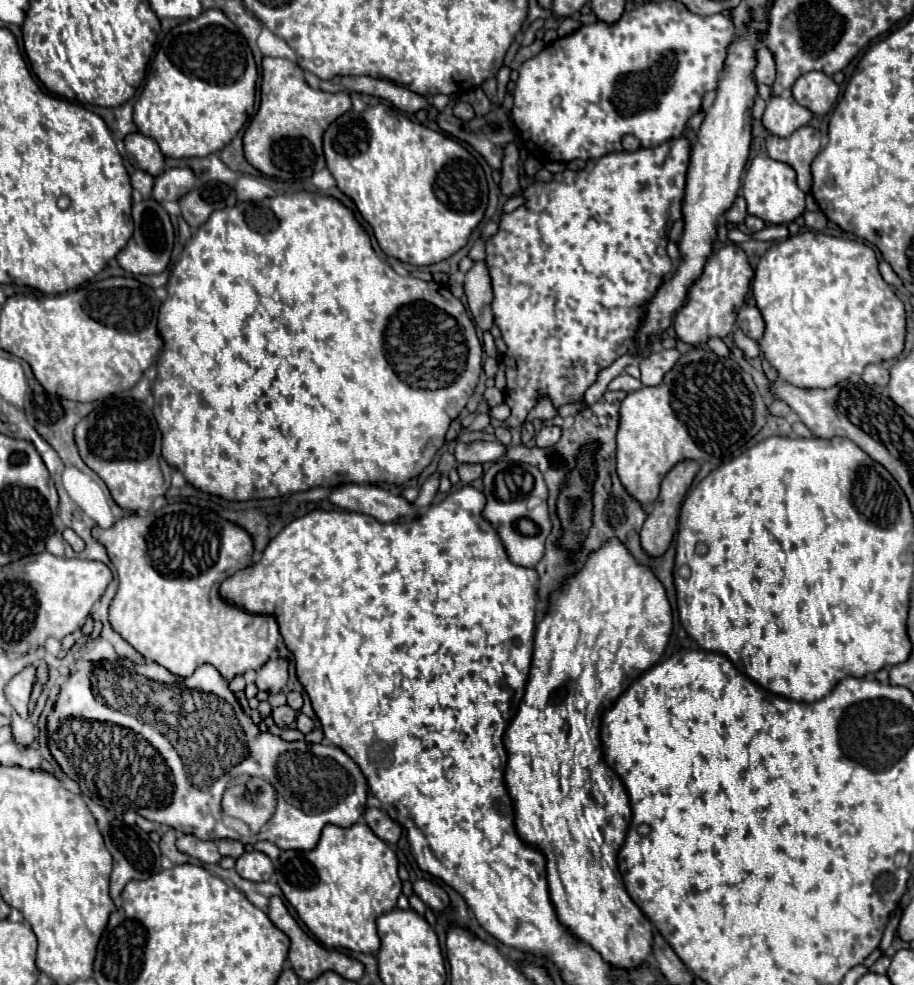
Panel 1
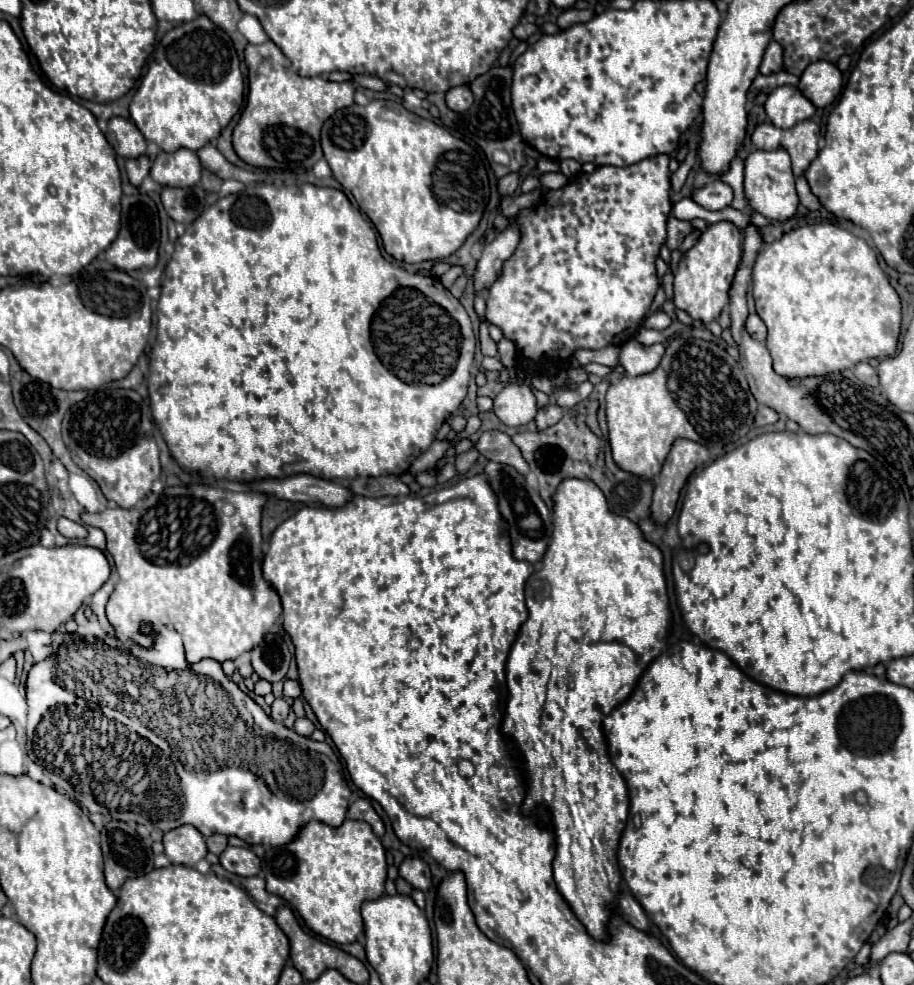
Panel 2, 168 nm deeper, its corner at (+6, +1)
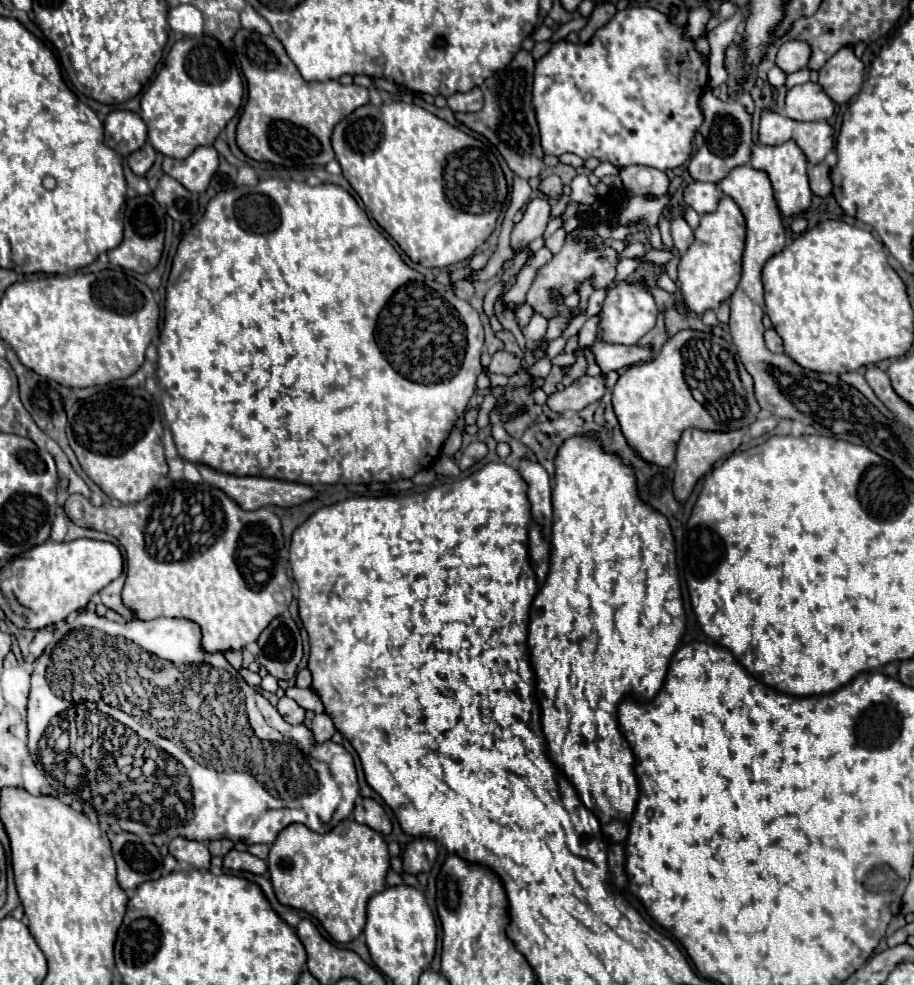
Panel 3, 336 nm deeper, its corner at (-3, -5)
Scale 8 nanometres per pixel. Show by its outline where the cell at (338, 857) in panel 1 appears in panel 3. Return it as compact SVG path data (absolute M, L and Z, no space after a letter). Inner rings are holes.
M342 820L340 832L318 834L304 824L290 824L276 838L268 872L280 904L314 916L338 944L348 944L364 932L368 900L386 890L390 854L384 836L356 820Z

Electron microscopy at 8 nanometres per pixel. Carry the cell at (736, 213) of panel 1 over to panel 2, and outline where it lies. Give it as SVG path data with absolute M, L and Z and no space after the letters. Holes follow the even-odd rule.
M713 180L709 184L703 184L699 188L693 188L691 198L703 206L705 210L723 210L733 200L733 190L729 184L723 184L721 180Z

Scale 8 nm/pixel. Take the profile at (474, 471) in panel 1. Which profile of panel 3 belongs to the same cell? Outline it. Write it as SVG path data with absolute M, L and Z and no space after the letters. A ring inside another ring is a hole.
M480 440L472 442L464 452L462 452L462 458L460 458L460 470L468 470L470 466L474 466L476 462L480 462L484 456L488 454L488 446Z

